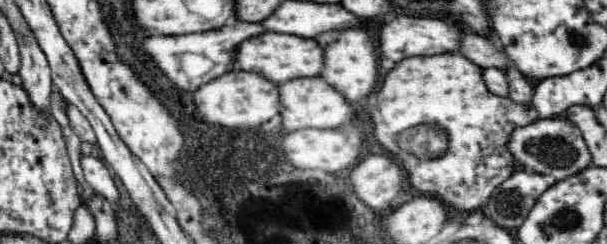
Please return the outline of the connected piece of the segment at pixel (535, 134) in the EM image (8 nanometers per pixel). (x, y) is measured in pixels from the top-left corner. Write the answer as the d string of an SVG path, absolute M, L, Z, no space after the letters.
M564 117L539 118L531 124L515 128L506 148L518 170L553 176L556 181L570 178L591 166L591 156L581 130Z

